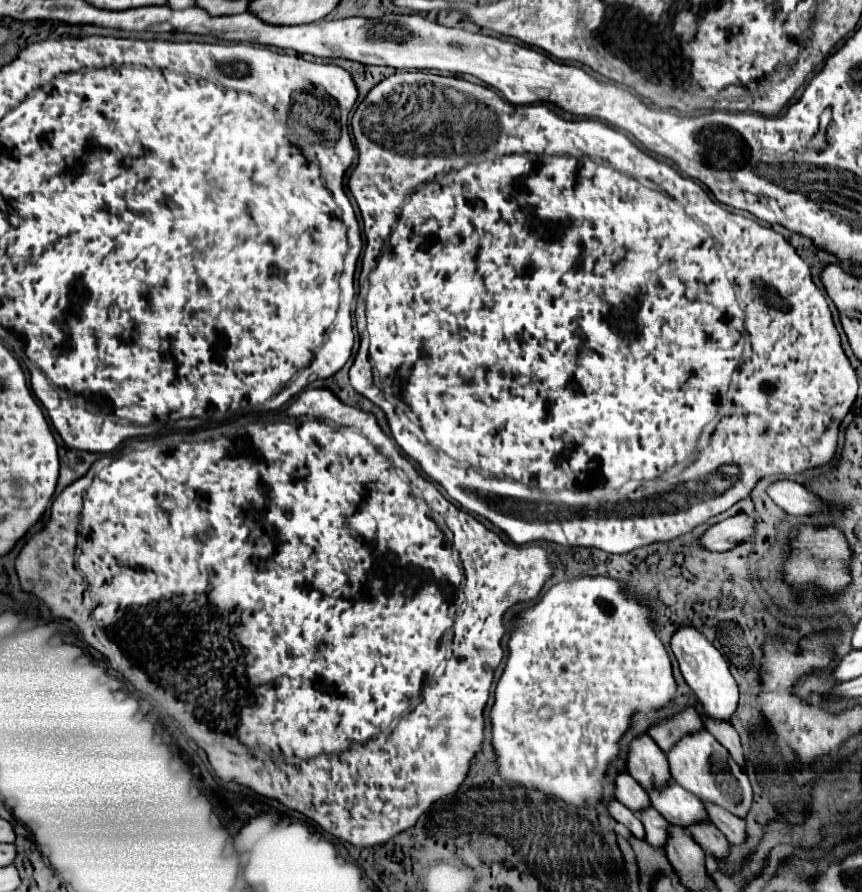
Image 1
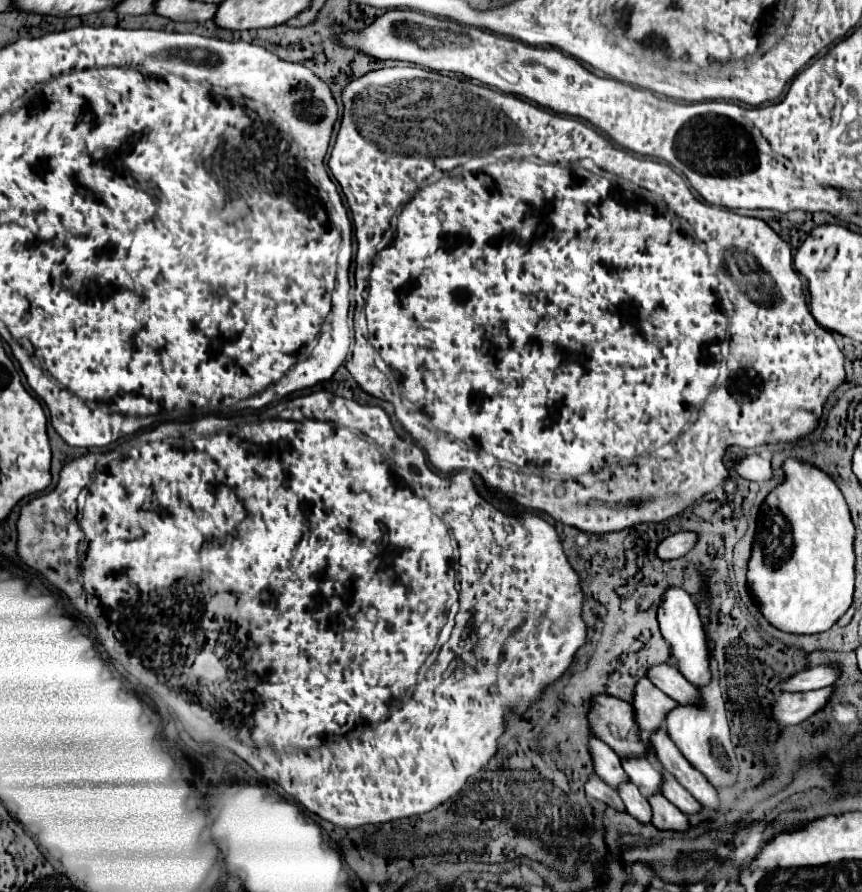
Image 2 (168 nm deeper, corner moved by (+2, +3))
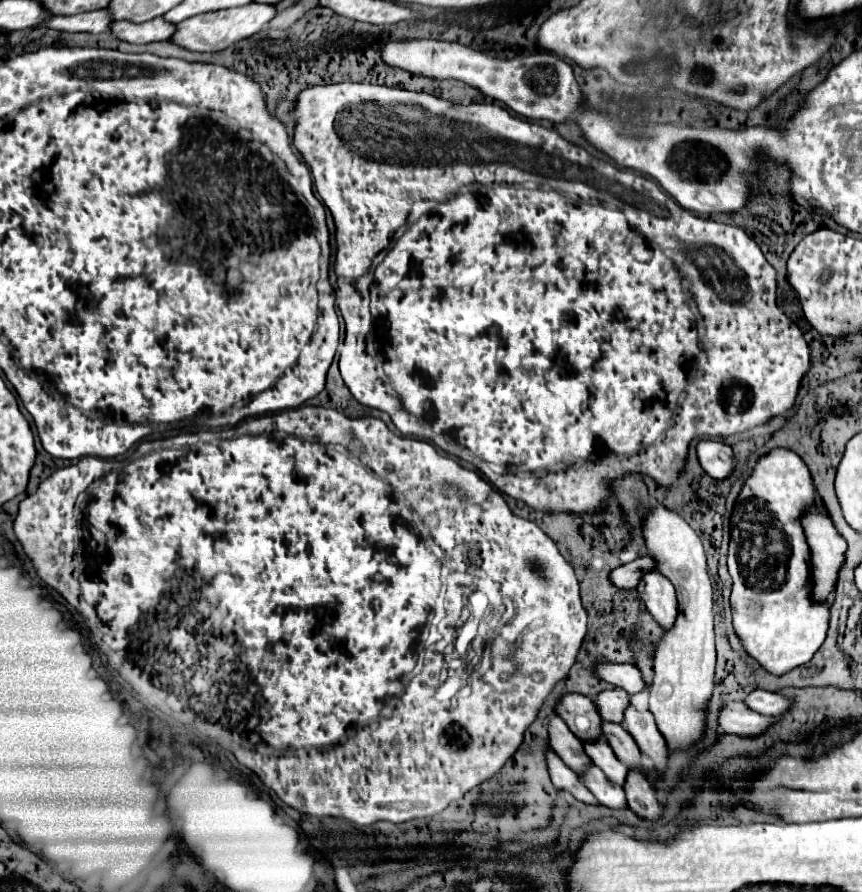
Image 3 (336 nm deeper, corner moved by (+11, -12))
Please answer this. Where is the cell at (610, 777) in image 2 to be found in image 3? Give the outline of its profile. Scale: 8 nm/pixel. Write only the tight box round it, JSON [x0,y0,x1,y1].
[547,716,591,774]

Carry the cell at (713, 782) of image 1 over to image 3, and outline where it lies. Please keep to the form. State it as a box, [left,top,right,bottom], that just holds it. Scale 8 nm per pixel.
[641,502,715,748]

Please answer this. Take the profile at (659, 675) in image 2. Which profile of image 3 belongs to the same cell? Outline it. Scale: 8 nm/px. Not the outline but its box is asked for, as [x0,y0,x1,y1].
[593,662,645,694]

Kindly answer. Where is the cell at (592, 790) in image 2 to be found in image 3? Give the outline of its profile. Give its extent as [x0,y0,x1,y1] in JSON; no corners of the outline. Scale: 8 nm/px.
[545,748,597,804]

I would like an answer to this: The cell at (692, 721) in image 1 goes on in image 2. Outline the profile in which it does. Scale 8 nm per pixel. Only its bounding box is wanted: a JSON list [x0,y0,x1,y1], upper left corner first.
[632,679,678,735]

